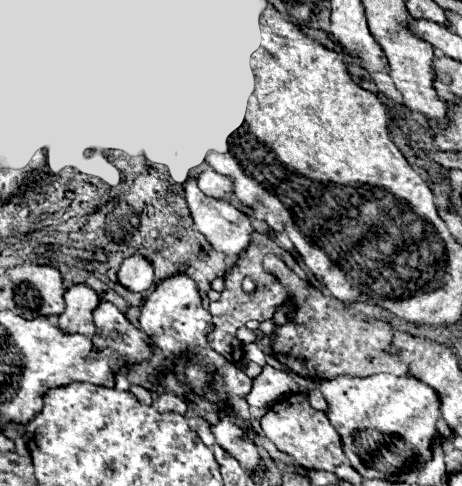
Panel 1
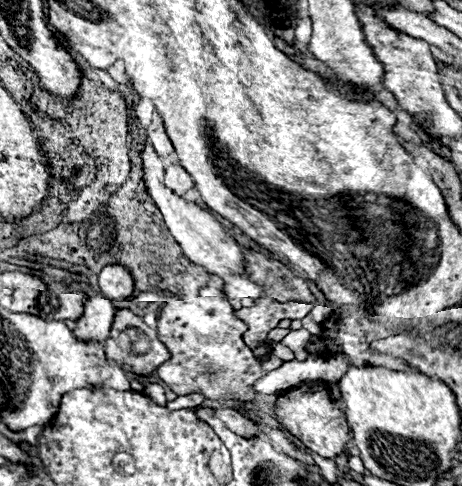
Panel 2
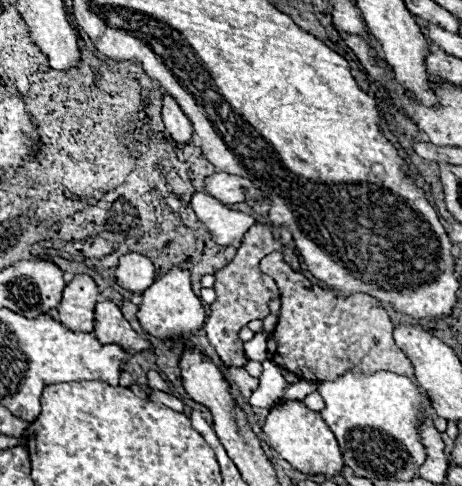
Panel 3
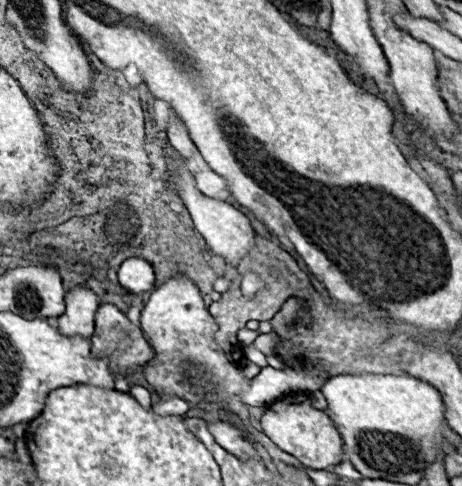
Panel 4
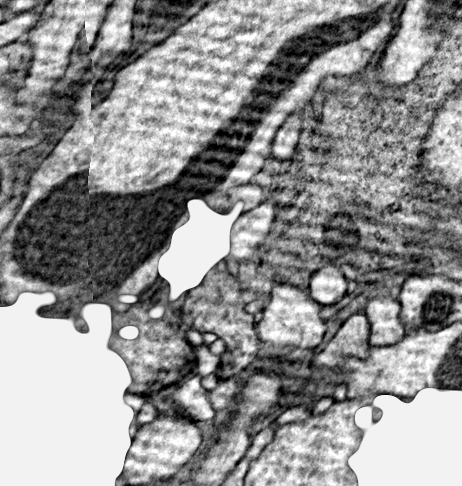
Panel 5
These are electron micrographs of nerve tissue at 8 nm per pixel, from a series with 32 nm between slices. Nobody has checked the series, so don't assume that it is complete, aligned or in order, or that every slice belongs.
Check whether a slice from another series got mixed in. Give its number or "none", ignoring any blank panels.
none

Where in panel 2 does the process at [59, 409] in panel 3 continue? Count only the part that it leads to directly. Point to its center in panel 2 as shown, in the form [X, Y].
[112, 450]

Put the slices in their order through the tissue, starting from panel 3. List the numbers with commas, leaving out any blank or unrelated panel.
3, 5, 1, 4, 2

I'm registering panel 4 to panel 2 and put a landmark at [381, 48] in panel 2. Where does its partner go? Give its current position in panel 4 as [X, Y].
[389, 47]

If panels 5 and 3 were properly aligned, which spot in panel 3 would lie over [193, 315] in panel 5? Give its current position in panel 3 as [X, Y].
[270, 302]

